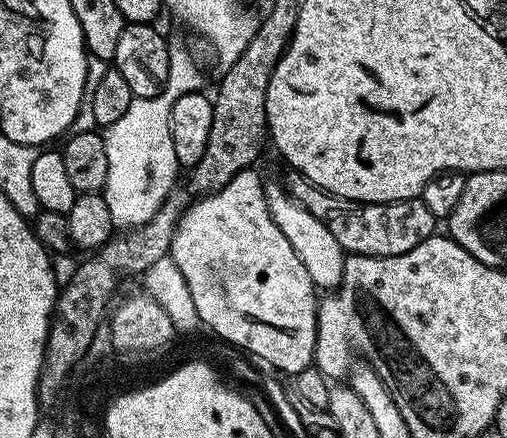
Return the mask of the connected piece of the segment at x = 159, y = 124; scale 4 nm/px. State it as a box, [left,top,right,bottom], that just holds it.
[102,42,202,229]

